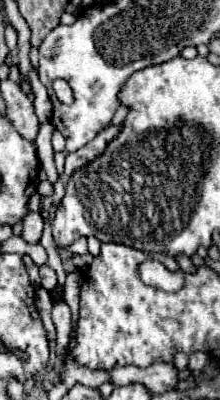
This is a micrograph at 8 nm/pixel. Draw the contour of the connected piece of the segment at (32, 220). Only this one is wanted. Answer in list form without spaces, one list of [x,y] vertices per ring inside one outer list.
[[[27,213],[25,219],[23,219],[23,233],[21,237],[27,241],[27,243],[39,243],[41,239],[41,231],[43,231],[43,219],[41,219],[41,213]]]

